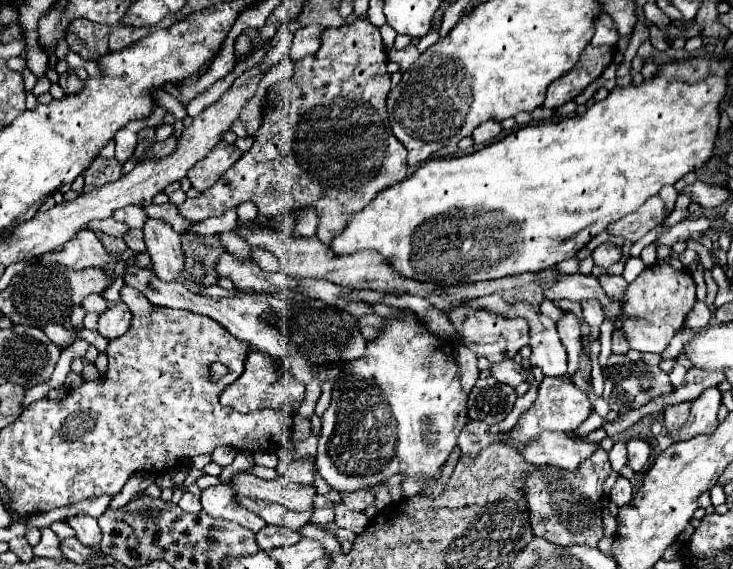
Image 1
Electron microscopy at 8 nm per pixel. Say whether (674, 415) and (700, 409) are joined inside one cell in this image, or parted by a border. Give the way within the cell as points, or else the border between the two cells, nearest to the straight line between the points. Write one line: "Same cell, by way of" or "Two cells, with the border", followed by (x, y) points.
Two cells, with the border (670, 433), (679, 431), (683, 427), (683, 424), (689, 419), (691, 402)

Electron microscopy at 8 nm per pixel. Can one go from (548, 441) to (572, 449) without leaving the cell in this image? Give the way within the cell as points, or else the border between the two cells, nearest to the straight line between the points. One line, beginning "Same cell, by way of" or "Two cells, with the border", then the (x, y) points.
Same cell, by way of (557, 452)

